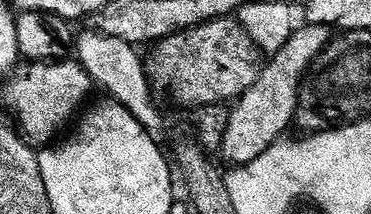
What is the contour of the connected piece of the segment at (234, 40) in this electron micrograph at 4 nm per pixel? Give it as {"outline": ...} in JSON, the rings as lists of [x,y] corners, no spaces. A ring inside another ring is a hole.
{"outline":[[[233,17],[218,18],[203,26],[184,30],[170,38],[164,38],[153,47],[154,55],[148,58],[148,70],[153,81],[166,90],[174,90],[174,98],[182,106],[199,108],[206,105],[230,104],[242,97],[262,75],[264,55],[257,44],[248,36],[241,23]]]}

